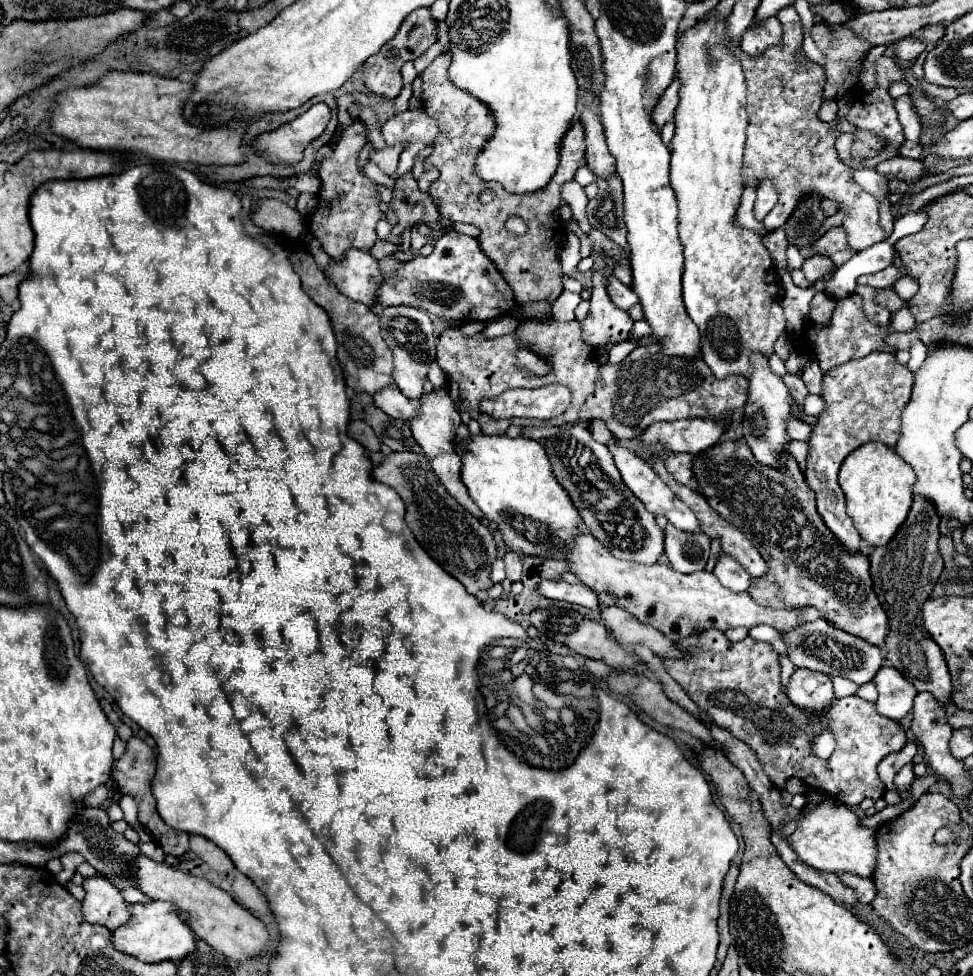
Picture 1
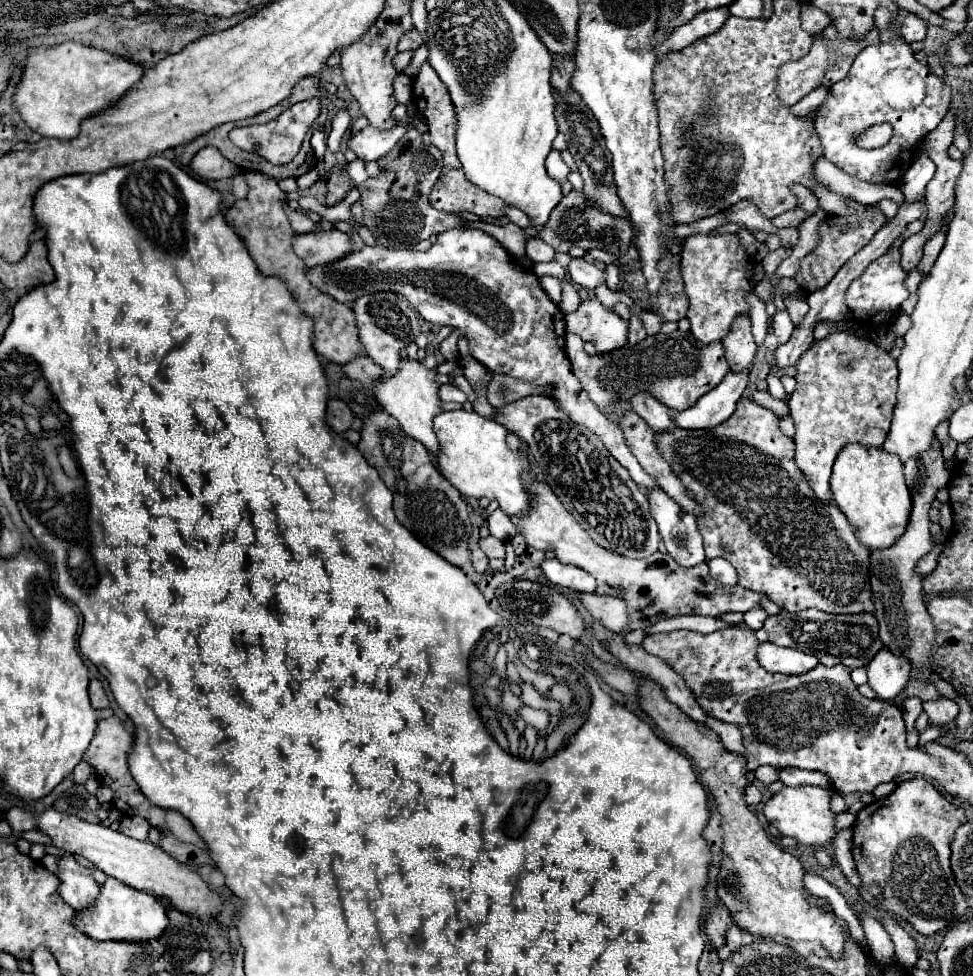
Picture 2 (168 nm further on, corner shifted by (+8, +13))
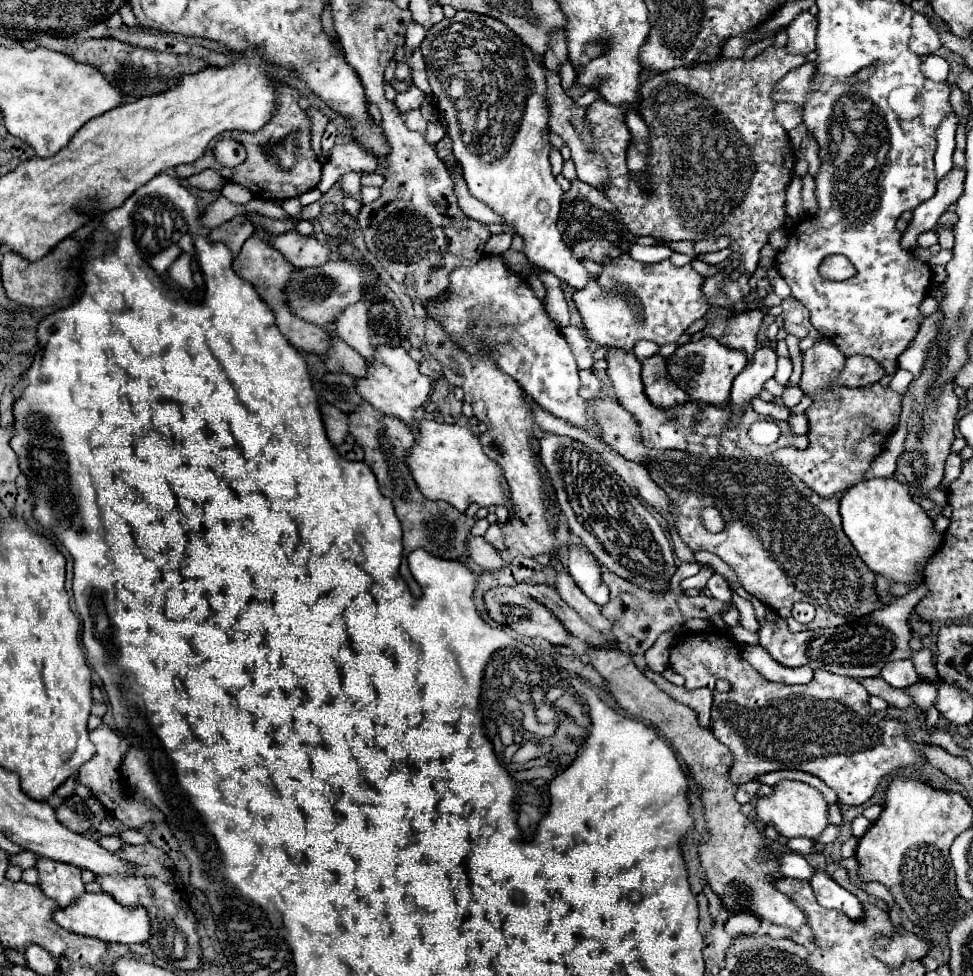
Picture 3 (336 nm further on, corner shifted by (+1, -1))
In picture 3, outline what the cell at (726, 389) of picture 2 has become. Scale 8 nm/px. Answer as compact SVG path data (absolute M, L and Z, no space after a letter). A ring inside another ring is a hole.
M760 346L754 352L752 362L746 364L744 372L740 372L734 380L732 386L732 394L730 394L730 402L732 402L732 426L738 424L742 410L750 404L750 400L754 396L758 396L758 392L762 390L764 382L770 380L776 372L776 352L770 346Z

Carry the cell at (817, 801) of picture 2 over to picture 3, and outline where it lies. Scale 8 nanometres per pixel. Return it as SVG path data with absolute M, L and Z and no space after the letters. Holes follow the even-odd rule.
M782 780L778 782L774 788L772 788L772 794L764 796L764 798L758 798L758 804L756 804L756 814L758 818L768 824L768 826L774 826L778 830L778 834L786 836L786 838L810 838L810 840L816 840L816 836L822 834L822 830L828 826L828 818L826 818L826 812L828 810L828 804L826 800L822 798L822 794L804 784L804 782L796 782L796 780Z

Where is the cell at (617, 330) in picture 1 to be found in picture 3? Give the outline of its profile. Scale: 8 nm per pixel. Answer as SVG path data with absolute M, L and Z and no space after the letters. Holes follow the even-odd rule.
M610 348L608 354L608 376L614 384L618 402L636 418L642 444L646 446L646 456L642 466L648 468L652 480L668 496L672 496L672 504L676 504L676 528L686 546L696 550L708 550L716 556L720 556L738 576L744 590L752 596L756 596L762 604L766 604L770 610L774 610L782 620L788 622L788 628L792 632L802 630L802 624L798 624L790 610L794 602L808 602L816 608L814 620L806 628L834 628L846 622L852 622L860 616L870 614L880 606L880 598L876 596L874 578L876 574L868 570L868 566L860 560L860 556L854 552L848 536L842 530L842 520L838 514L838 502L844 492L838 492L838 496L832 496L828 500L820 498L816 492L812 492L804 482L796 480L786 468L782 468L774 458L772 452L784 446L796 446L804 448L808 442L808 436L794 434L790 430L788 422L778 422L782 434L780 438L770 446L758 446L748 438L748 428L756 420L764 420L764 416L756 414L750 408L744 410L744 416L740 418L740 424L736 428L724 428L728 424L728 408L730 404L724 404L724 408L704 408L704 416L700 424L692 424L694 414L700 412L696 404L678 404L676 408L654 408L648 396L644 396L644 384L640 380L640 362L630 352L620 352L618 348ZM714 506L722 512L726 518L726 526L720 534L710 534L704 530L700 520L700 508Z

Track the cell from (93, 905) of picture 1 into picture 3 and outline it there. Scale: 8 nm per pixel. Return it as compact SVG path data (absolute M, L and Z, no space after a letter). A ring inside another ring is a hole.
M38 858L34 868L38 870L38 886L42 892L48 898L56 900L62 908L86 892L84 882L80 880L80 868L72 864Z

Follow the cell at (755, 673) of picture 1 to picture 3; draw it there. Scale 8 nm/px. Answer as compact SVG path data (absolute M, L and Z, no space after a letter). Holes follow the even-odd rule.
M706 630L706 632L700 632L700 634L688 634L684 638L680 638L674 646L672 646L672 652L670 652L670 668L678 674L682 674L686 678L686 688L714 688L716 680L718 678L726 678L730 684L732 684L732 692L728 694L720 694L720 692L714 692L714 704L712 704L712 718L710 718L710 728L712 732L716 734L716 738L728 746L728 750L732 752L732 766L730 766L730 780L734 784L744 784L744 782L750 782L750 780L756 780L758 776L766 774L766 772L772 772L772 770L804 770L804 772L810 772L814 776L818 776L820 780L826 782L828 788L832 788L836 794L838 794L838 800L842 804L850 804L850 806L860 806L860 804L866 804L872 794L876 792L880 780L898 770L898 768L904 768L904 766L910 766L910 764L918 764L918 762L924 762L924 758L912 748L906 732L904 732L904 722L900 720L884 720L884 718L878 718L874 714L874 710L870 708L868 704L868 692L866 688L856 682L854 678L848 678L848 676L838 676L838 674L832 674L832 672L826 672L826 670L816 670L814 672L814 678L812 682L804 684L804 686L788 686L788 684L776 684L776 682L770 682L766 680L764 676L760 676L744 658L740 658L740 650L738 650L738 644L732 642L734 638L722 630Z

